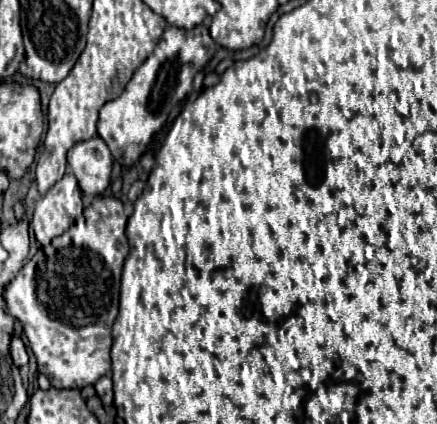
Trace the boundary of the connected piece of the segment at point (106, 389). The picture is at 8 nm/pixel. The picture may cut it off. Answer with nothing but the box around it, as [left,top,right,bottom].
[94,377,112,405]

